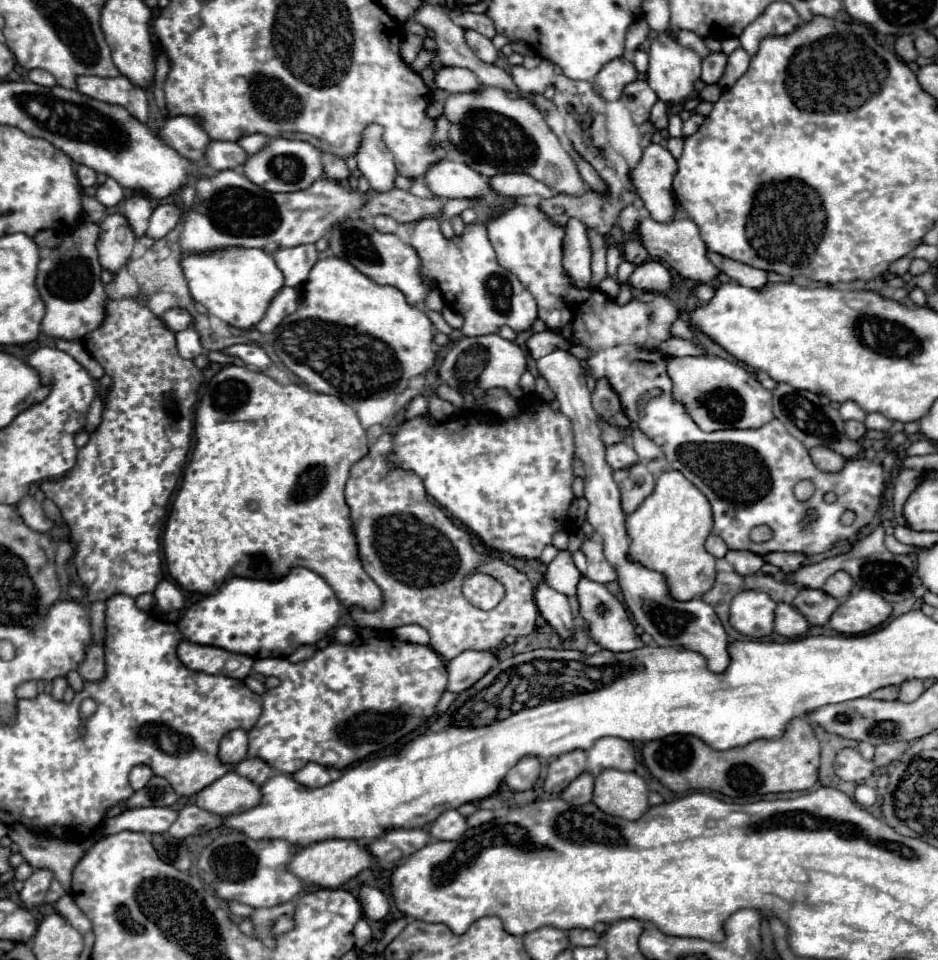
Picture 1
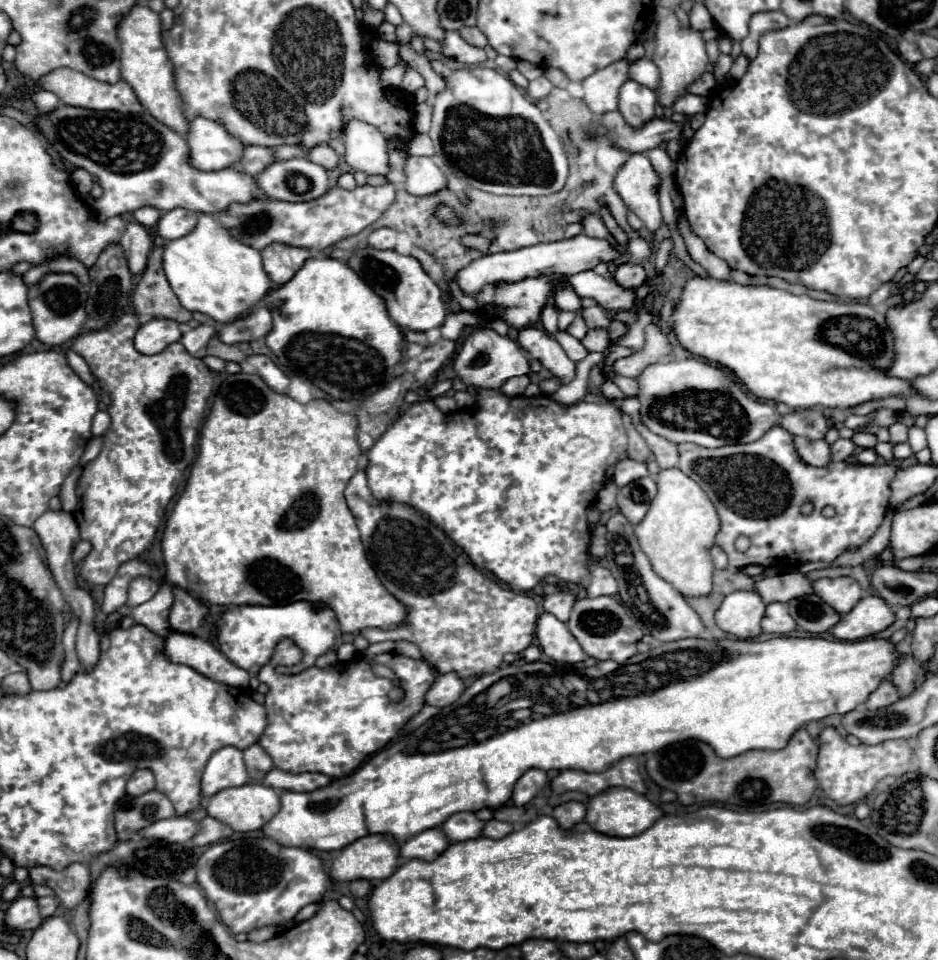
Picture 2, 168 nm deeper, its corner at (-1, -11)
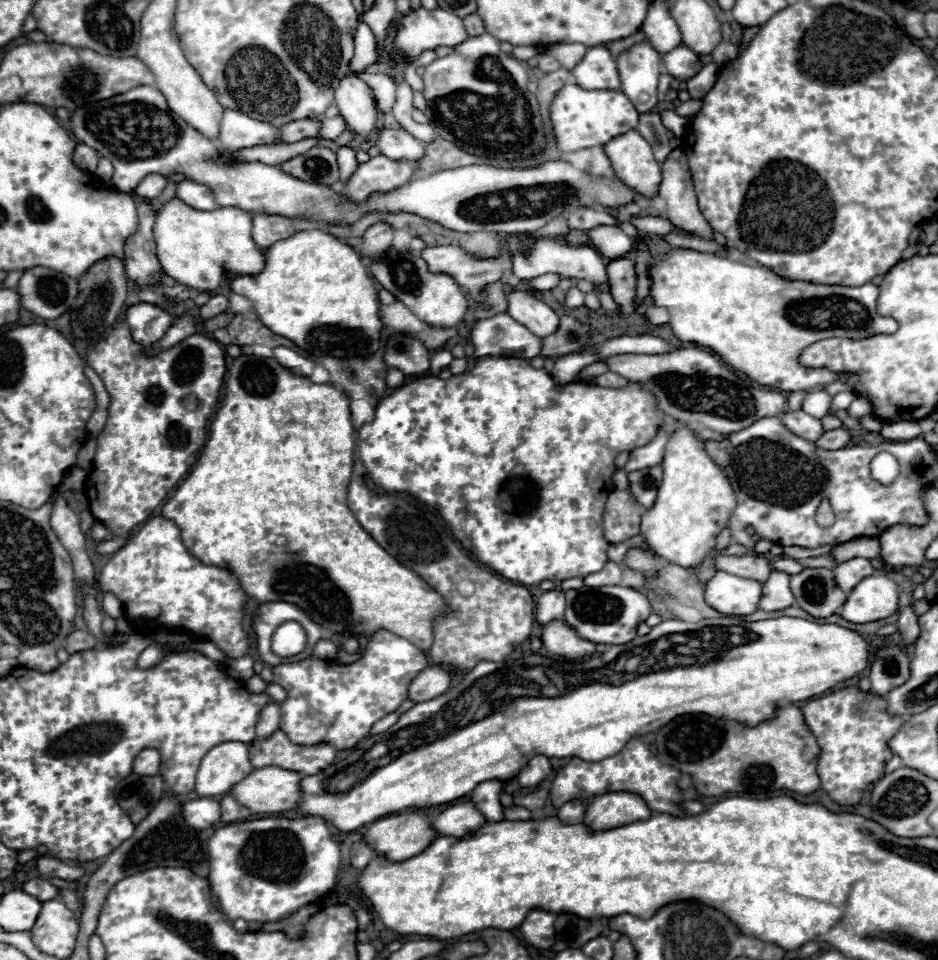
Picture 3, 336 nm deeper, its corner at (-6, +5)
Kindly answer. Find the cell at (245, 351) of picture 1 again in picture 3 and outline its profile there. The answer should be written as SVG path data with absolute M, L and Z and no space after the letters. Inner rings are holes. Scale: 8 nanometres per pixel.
M279 346L279 348L273 350L273 354L275 354L275 358L279 360L279 364L283 364L285 368L289 368L291 372L295 372L295 374L299 374L299 376L311 376L311 372L313 372L313 368L315 368L315 362L313 362L311 358L305 358L305 356L297 354L297 352L291 350L291 348Z

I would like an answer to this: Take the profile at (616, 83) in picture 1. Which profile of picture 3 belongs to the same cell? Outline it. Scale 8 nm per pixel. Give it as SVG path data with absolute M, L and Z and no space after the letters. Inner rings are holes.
M601 46L589 48L585 58L571 70L571 74L575 76L575 82L587 90L597 90L597 88L619 90L621 88L617 64L613 56L609 54L609 50Z

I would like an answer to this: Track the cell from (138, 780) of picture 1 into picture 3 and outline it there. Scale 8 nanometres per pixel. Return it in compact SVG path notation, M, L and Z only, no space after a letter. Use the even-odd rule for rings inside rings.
M153 748L141 750L139 756L135 758L133 772L139 776L153 776L159 772L159 752Z

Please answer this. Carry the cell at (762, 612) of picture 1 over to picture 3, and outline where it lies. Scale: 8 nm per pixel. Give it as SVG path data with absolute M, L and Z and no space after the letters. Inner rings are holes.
M719 570L705 584L705 600L721 614L749 616L757 610L761 600L761 584Z

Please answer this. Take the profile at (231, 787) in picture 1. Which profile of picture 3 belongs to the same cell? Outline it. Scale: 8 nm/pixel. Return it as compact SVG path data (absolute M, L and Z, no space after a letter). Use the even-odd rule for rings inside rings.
M267 766L253 770L247 778L235 784L231 794L253 814L281 814L295 810L301 802L301 778L299 772Z

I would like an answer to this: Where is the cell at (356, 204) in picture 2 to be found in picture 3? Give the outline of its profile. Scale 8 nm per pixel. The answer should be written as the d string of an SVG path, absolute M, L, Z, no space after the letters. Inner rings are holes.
M375 156L365 164L359 164L351 180L347 182L347 198L351 202L361 202L373 192L389 192L411 180L417 164L407 160L389 160L385 156Z

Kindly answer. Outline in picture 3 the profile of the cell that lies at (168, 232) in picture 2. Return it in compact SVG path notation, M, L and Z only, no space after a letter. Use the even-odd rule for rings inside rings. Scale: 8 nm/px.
M193 180L179 182L175 196L197 210L215 210L217 208L215 196L211 196L211 190L205 184L195 184Z

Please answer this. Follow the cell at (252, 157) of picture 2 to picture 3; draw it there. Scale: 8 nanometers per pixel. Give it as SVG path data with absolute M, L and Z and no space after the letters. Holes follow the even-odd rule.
M303 118L281 128L283 142L297 142L303 138L321 138L319 134L319 120L317 118Z

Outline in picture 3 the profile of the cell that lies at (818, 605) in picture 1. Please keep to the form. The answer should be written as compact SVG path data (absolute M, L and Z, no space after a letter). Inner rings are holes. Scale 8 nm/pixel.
M803 568L803 572L791 576L791 592L795 602L813 618L835 614L847 600L829 568Z

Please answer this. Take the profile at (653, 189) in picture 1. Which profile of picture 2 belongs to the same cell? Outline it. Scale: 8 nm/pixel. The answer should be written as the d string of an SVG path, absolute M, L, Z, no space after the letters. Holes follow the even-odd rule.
M632 154L628 158L628 162L616 174L614 188L624 200L624 204L644 222L644 226L650 232L660 228L660 176L656 174L652 162L644 154Z

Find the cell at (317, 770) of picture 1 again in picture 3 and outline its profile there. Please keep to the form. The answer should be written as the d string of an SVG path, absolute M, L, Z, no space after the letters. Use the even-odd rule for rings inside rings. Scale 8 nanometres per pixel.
M275 730L271 736L251 742L249 760L253 768L279 766L279 768L309 776L333 764L335 746L327 742L301 746L301 744L291 742L283 730Z

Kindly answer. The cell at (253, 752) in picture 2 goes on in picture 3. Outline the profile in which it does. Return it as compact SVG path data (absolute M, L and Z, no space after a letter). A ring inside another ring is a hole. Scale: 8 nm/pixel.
M269 700L269 704L263 708L263 712L259 716L259 722L257 722L257 738L261 740L261 738L271 736L279 728L279 718L281 718L279 704Z

